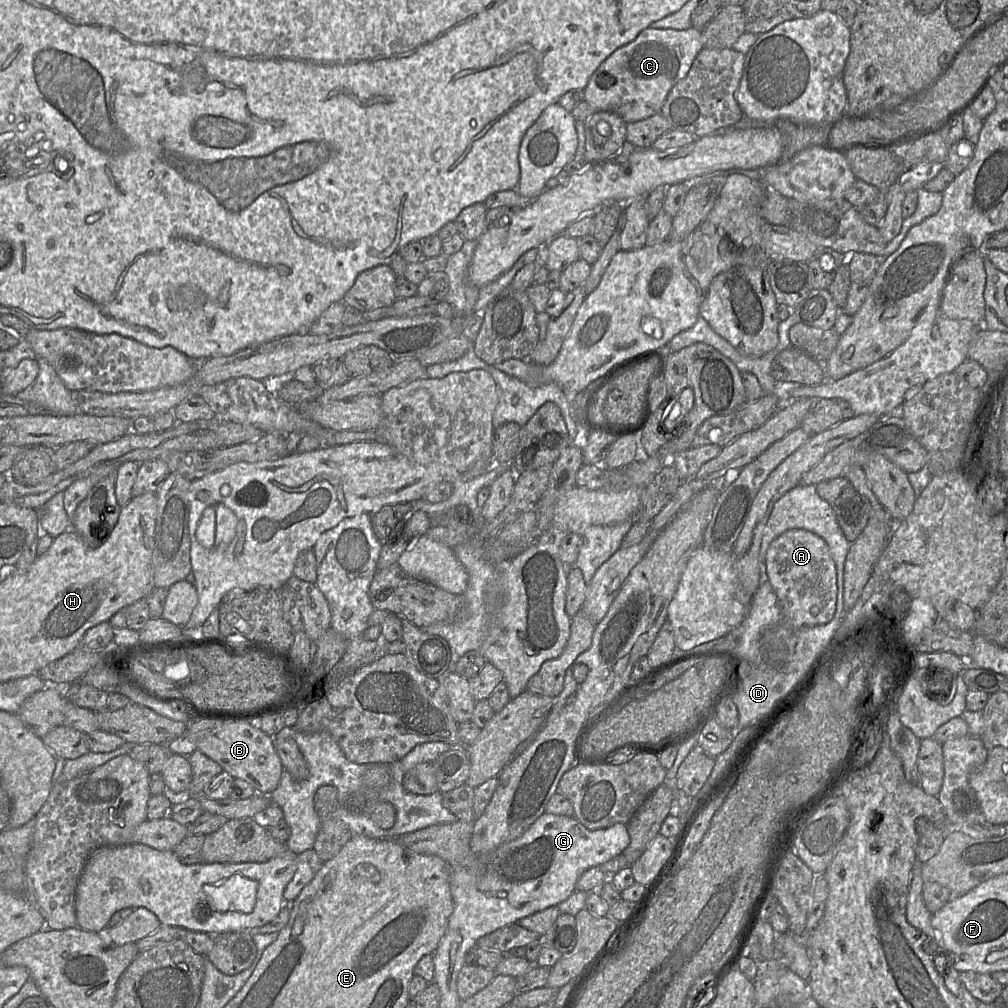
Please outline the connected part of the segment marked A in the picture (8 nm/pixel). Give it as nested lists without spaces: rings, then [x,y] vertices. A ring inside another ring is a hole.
[[[790,529],[775,538],[768,547],[764,563],[765,576],[779,601],[782,623],[765,629],[761,643],[769,662],[783,664],[793,651],[793,632],[833,619],[837,607],[836,566],[825,540],[804,529]]]

